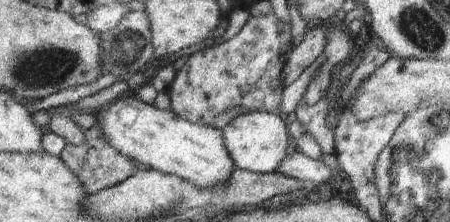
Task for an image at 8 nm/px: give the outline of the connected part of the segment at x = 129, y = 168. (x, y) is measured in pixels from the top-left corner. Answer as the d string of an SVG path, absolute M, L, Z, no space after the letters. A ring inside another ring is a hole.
M98 123L84 130L84 132L86 135L84 144L78 146L67 144L59 156L67 164L67 167L80 178L88 194L94 194L99 190L123 183L135 175L140 166L130 157L123 155L123 152L117 151L108 142Z

